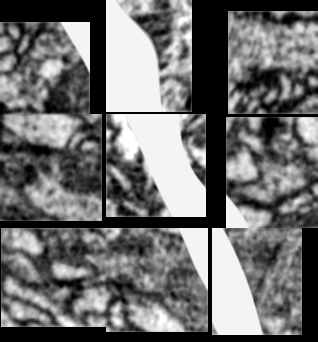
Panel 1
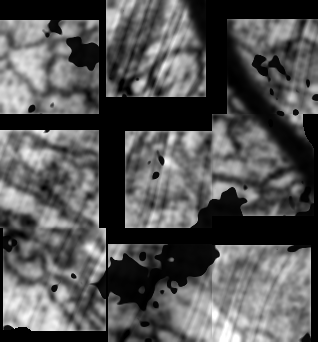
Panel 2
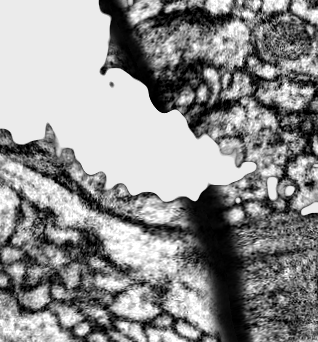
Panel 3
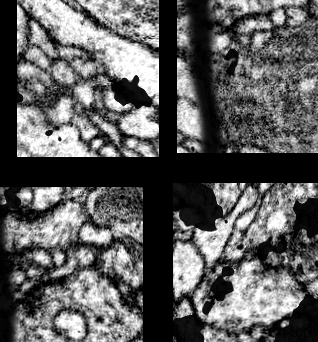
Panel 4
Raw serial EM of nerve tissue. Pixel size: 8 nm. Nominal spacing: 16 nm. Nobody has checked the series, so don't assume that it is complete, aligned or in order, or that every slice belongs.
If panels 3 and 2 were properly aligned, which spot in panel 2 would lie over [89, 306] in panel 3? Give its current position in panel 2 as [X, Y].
[77, 286]

